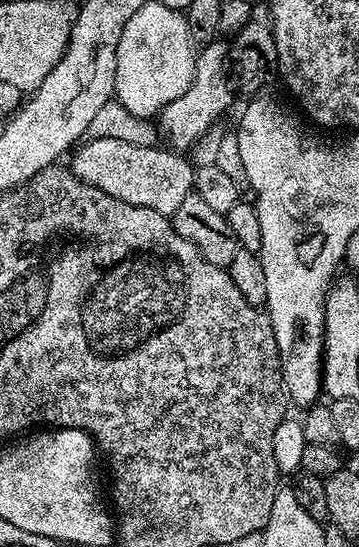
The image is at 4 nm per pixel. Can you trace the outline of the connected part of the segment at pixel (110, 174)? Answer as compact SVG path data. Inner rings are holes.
M95 137L74 155L69 167L83 182L105 190L114 198L173 215L194 190L196 166L177 154L180 152L159 148L126 143L116 137Z

